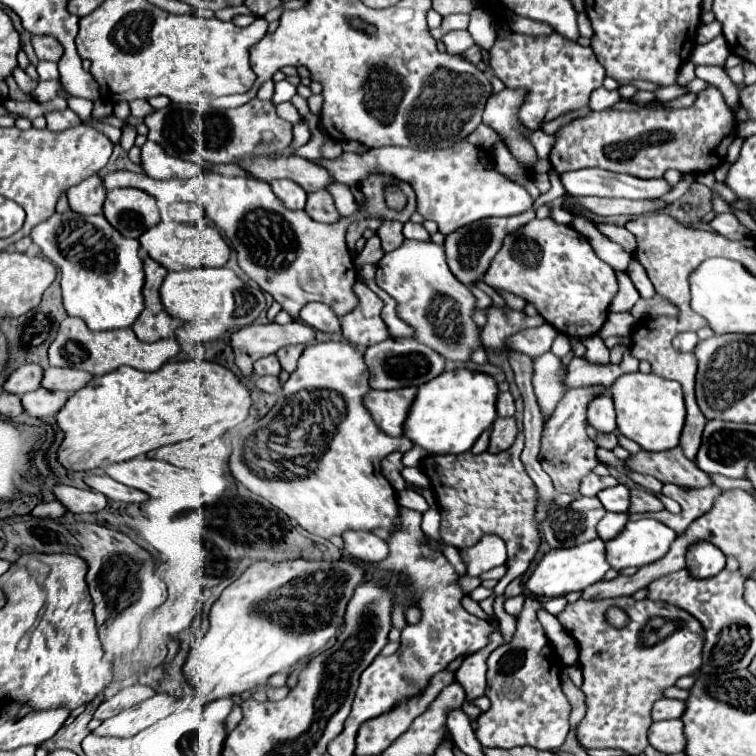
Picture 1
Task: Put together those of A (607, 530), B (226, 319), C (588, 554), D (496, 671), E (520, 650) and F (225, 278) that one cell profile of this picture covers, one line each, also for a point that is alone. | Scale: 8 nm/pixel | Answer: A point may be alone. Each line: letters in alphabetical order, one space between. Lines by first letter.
A
B F
C
D E

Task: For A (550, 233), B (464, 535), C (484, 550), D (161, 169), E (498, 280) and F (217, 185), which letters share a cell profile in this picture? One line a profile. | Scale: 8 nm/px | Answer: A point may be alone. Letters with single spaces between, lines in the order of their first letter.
A E
B
C
D
F

